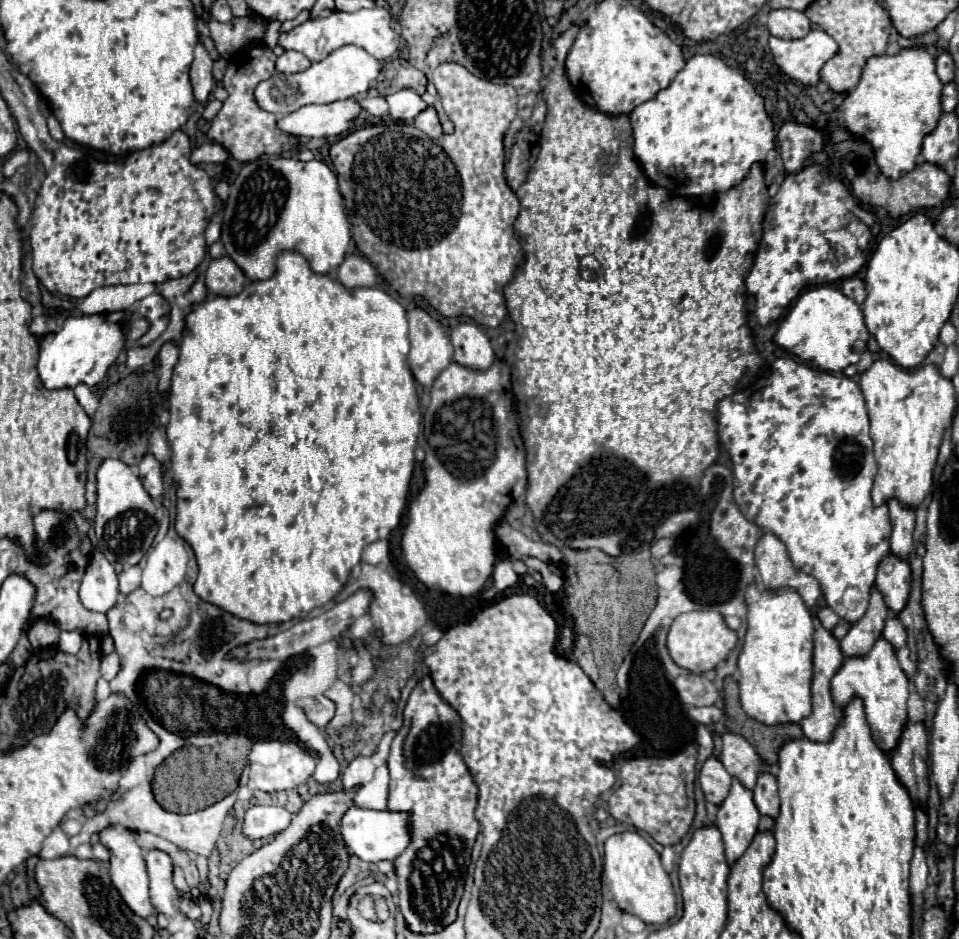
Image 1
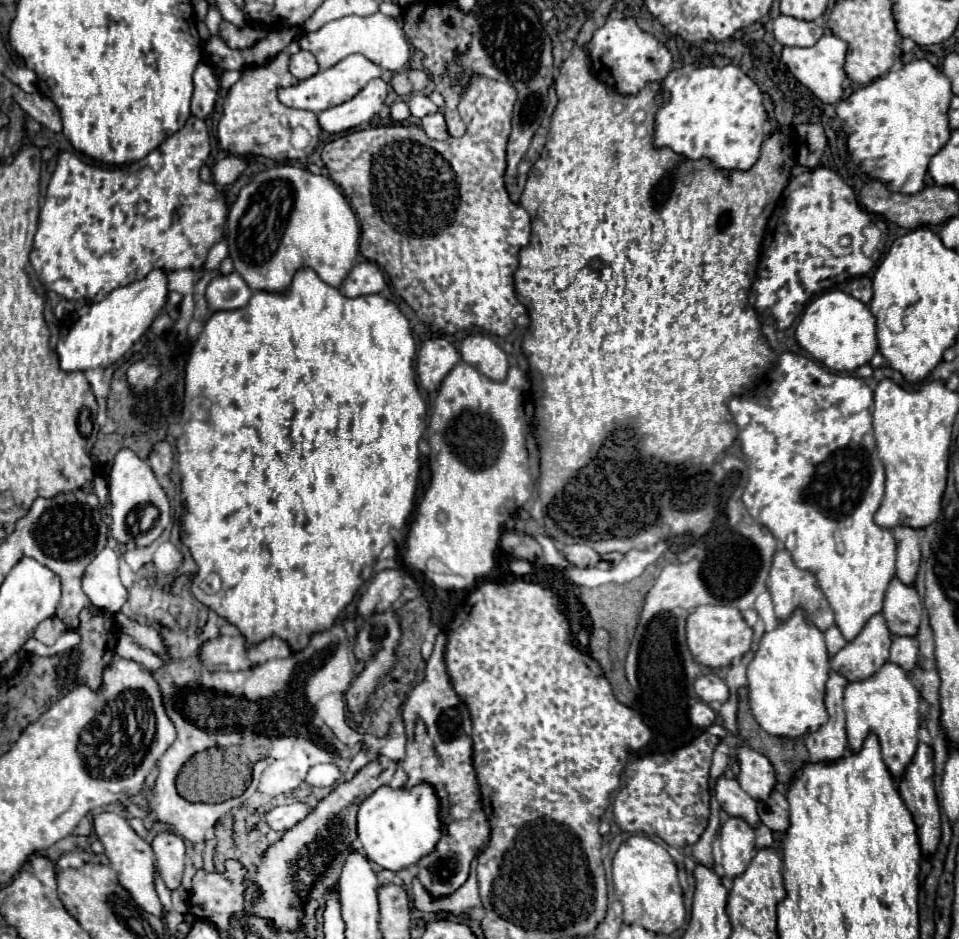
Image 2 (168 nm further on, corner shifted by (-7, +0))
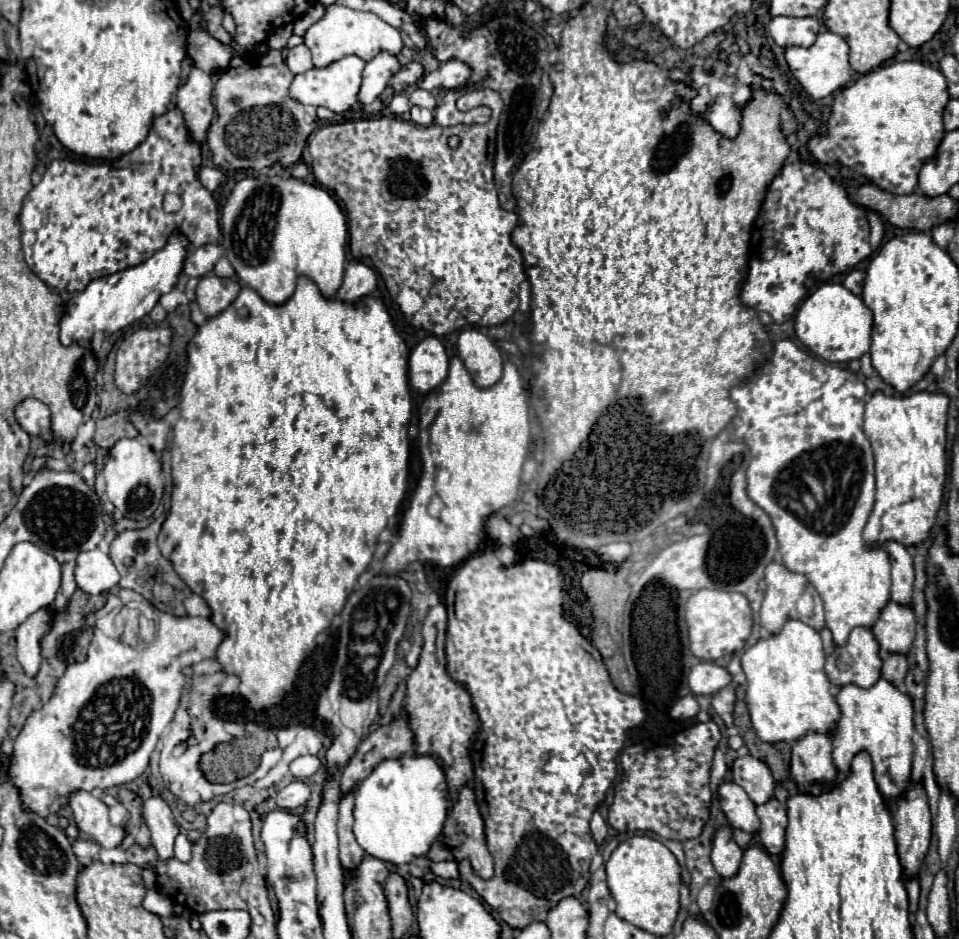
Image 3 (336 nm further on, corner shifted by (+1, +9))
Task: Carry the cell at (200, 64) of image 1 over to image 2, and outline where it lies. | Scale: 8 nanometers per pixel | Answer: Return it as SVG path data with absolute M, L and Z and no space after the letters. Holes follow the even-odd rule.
M200 62L194 72L194 94L192 94L192 116L196 118L208 118L214 110L214 102L218 96L218 80L214 76L214 70L210 64Z

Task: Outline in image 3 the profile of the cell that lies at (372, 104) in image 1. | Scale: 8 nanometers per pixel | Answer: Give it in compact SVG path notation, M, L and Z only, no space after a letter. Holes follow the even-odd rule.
M402 91L402 93L396 93L394 97L392 97L392 101L390 101L390 111L394 113L394 115L402 115L402 113L406 113L408 109L410 109L410 103L408 103L408 95Z

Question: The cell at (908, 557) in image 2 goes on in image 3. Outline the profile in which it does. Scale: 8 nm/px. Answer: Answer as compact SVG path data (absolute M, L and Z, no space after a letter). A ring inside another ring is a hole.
M886 541L884 549L890 555L892 563L892 599L902 605L912 603L912 585L914 585L914 567L908 547L898 541Z

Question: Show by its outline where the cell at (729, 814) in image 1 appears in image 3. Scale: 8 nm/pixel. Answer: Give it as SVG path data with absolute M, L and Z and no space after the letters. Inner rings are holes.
M722 825L712 841L712 863L722 879L732 877L742 861L742 849L732 839L732 827Z

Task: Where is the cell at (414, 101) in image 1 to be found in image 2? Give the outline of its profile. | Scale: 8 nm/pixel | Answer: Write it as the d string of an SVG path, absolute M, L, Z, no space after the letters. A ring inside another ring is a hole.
M414 94L408 98L408 106L410 106L410 112L414 118L424 118L428 114L436 114L438 112L438 106L424 94Z

